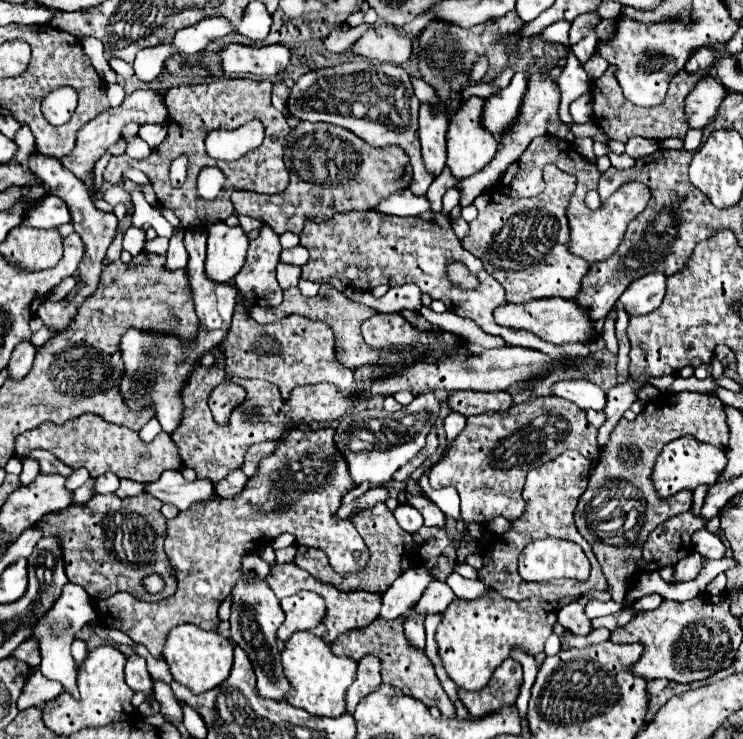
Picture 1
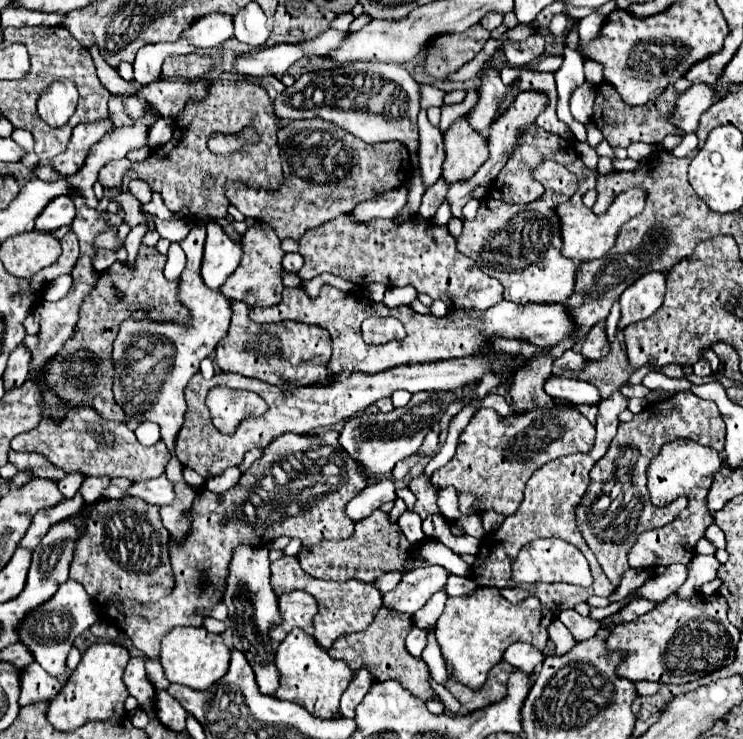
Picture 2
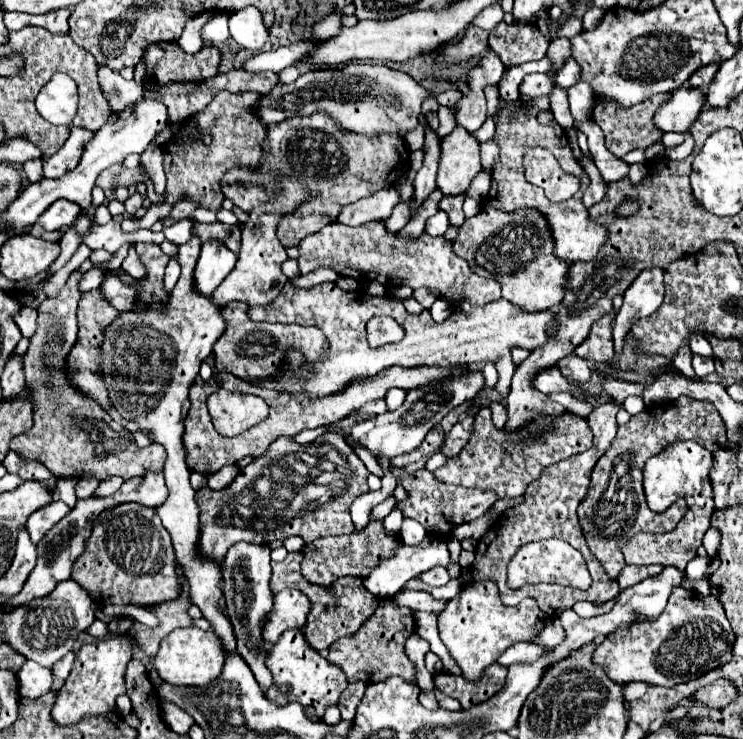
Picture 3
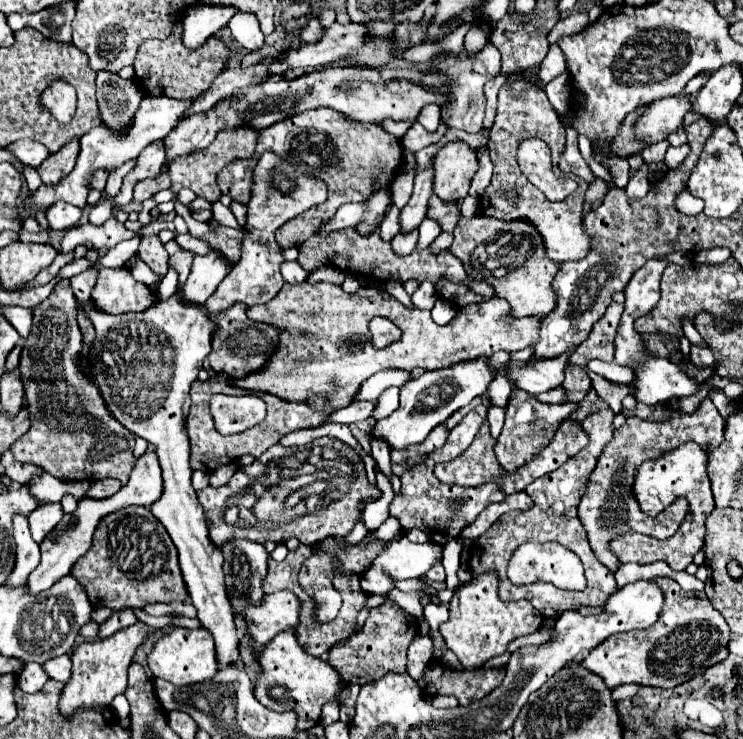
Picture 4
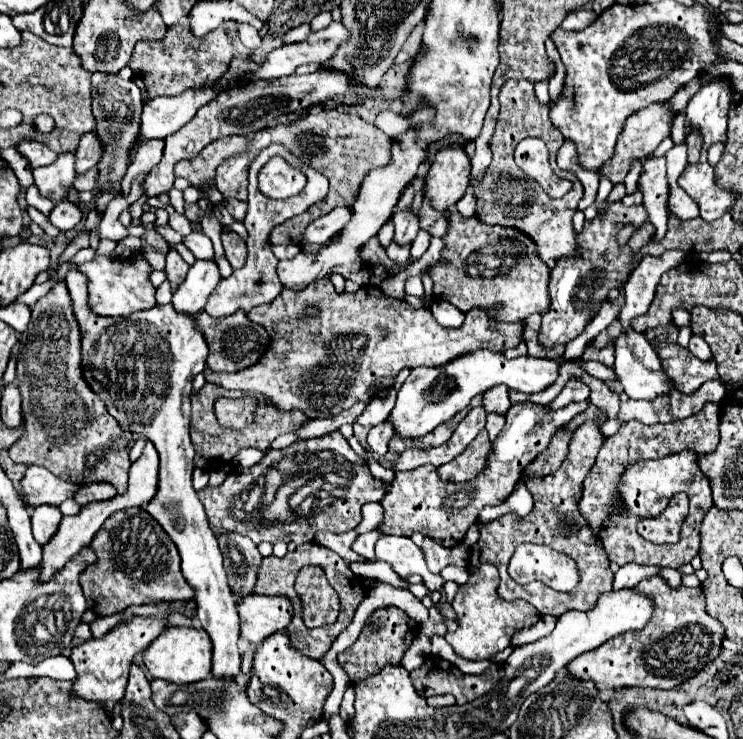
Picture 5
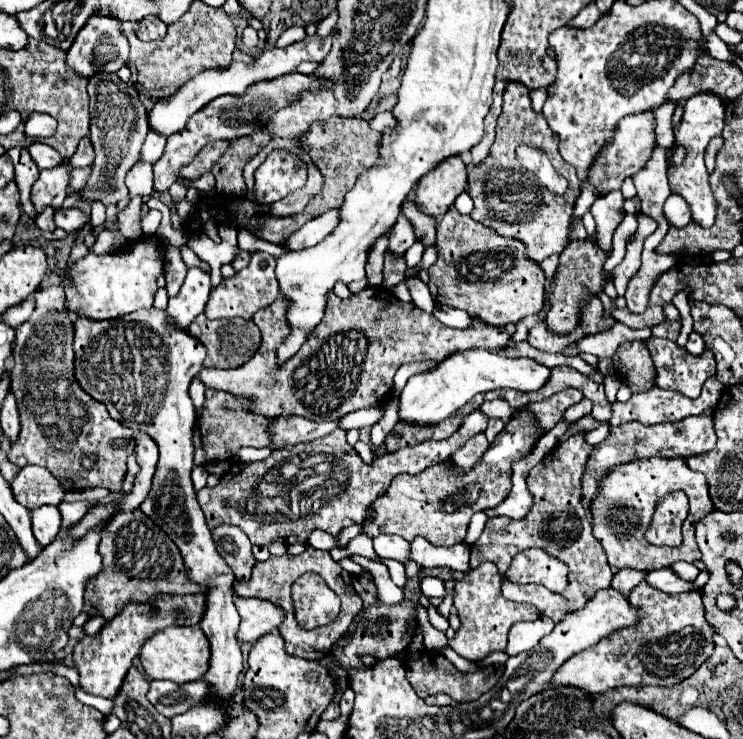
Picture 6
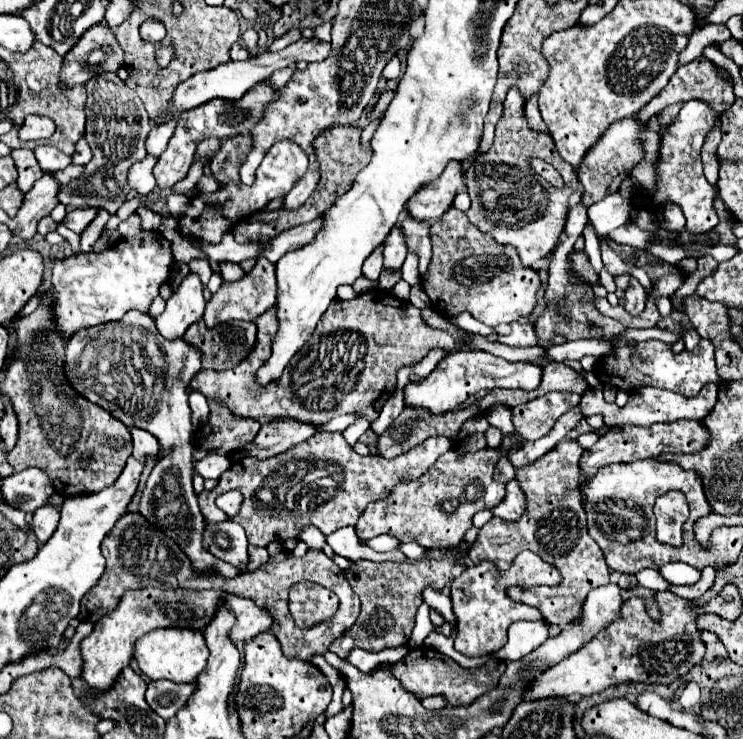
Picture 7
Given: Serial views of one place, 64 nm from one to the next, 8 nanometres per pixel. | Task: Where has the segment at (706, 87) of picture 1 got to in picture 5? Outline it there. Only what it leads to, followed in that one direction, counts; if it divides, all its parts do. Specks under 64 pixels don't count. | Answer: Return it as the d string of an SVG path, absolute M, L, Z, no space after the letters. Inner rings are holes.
M656 102L656 104L650 104L648 108L642 108L640 112L632 114L626 124L624 124L624 132L620 134L620 140L616 144L616 150L614 150L614 156L612 160L608 160L608 164L604 164L600 170L614 182L622 182L624 176L628 174L630 170L630 164L634 160L644 160L644 158L650 158L652 156L652 150L664 140L670 136L670 130L672 130L672 122L676 118L676 112L672 112L670 104L668 102Z

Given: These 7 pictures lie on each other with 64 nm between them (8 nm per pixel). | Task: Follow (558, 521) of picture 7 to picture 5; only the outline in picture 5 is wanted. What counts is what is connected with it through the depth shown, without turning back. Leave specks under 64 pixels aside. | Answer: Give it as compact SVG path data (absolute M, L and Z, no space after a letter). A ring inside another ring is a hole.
M602 416L600 420L586 420L576 430L576 440L572 440L572 452L568 452L568 460L554 474L526 482L526 488L530 490L530 494L534 498L534 508L528 516L520 518L520 516L506 516L504 514L502 518L490 522L488 526L484 526L480 530L480 538L470 550L468 570L476 570L482 564L494 564L500 570L500 588L498 588L500 598L518 600L518 584L514 584L510 580L510 576L506 574L506 566L508 566L508 560L514 554L516 546L520 546L524 542L552 546L558 552L572 556L580 568L582 584L580 584L580 588L576 588L572 592L556 592L552 588L542 588L542 590L530 588L528 590L526 602L530 602L542 616L550 614L550 616L558 618L568 610L588 610L598 602L600 594L612 590L614 574L608 566L610 564L608 556L602 550L602 544L596 544L592 530L588 528L588 524L584 522L584 518L578 512L578 502L582 496L582 482L588 476L588 472L592 470L596 454L600 452L604 440L606 440L604 434L600 432L600 426L604 422L606 422L606 416Z

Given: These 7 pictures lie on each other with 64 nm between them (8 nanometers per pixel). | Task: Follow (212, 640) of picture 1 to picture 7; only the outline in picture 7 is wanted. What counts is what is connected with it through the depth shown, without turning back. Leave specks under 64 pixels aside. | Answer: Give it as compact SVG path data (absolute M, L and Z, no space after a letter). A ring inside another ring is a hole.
M160 628L142 636L136 644L134 658L138 660L140 670L150 680L172 680L172 682L194 682L208 662L208 646L200 630L190 628Z

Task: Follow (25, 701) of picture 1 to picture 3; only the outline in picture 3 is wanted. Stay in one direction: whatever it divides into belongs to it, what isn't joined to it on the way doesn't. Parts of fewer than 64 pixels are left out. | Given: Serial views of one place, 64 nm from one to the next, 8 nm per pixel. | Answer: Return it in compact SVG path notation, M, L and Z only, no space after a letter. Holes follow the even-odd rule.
M26 660L22 670L18 672L20 682L20 696L22 698L38 698L54 690L54 676L48 672L48 668Z

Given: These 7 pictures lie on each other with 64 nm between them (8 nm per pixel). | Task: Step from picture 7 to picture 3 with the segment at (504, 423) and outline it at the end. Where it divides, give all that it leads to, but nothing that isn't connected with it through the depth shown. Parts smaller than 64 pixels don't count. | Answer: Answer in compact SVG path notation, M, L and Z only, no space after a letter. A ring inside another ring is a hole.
M332 282L318 284L310 290L296 288L286 284L276 298L276 302L268 306L248 308L248 316L254 322L282 322L282 324L300 324L300 326L318 326L328 342L330 342L330 356L318 360L310 368L316 372L310 380L298 382L296 368L304 366L304 356L288 356L284 362L284 372L274 380L250 382L262 388L272 390L286 390L286 392L308 392L310 396L326 396L328 392L336 392L354 380L356 376L372 376L380 370L390 366L456 366L456 364L484 364L492 362L498 370L498 384L496 390L506 396L510 388L510 380L514 376L514 362L510 358L510 348L540 348L552 338L552 328L556 326L556 312L542 310L542 312L526 312L524 308L510 304L508 300L500 298L498 302L486 306L472 306L462 304L454 308L454 312L444 322L434 322L430 312L424 310L422 314L410 314L402 302L392 300L390 296L374 298L368 292L344 292ZM372 316L392 316L406 332L406 336L396 344L386 344L380 348L370 348L366 342L366 322Z

